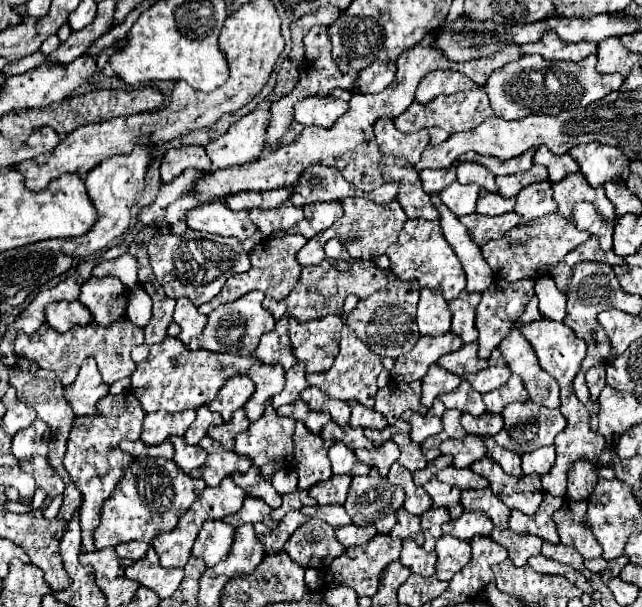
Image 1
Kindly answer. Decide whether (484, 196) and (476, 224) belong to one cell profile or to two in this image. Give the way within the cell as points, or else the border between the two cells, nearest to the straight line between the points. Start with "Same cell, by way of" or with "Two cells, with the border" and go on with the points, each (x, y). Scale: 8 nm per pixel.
Two cells, with the border (476, 212), (480, 213), (481, 215), (488, 215), (494, 217), (501, 216), (510, 213), (511, 211), (514, 211)

